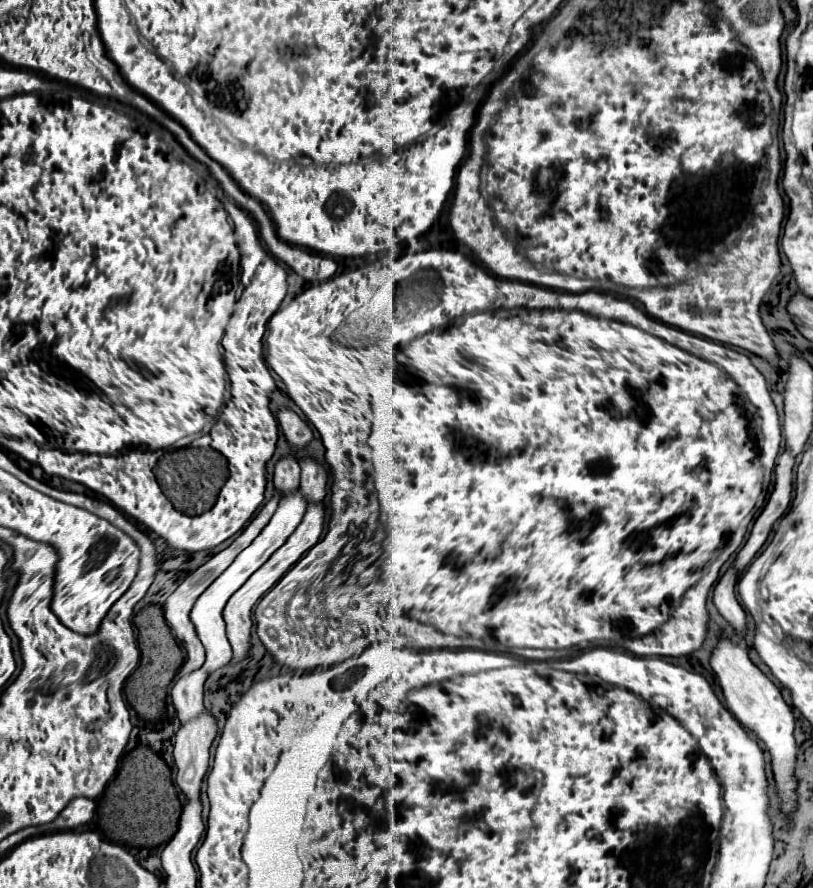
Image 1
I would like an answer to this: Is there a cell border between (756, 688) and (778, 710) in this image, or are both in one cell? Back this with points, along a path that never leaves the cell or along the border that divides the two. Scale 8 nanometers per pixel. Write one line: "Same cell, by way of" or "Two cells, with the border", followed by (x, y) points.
Same cell, by way of (764, 705)

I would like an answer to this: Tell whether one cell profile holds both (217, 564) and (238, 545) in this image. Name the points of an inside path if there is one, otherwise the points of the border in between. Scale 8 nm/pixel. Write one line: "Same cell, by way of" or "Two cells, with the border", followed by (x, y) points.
Same cell, by way of (227, 556)

